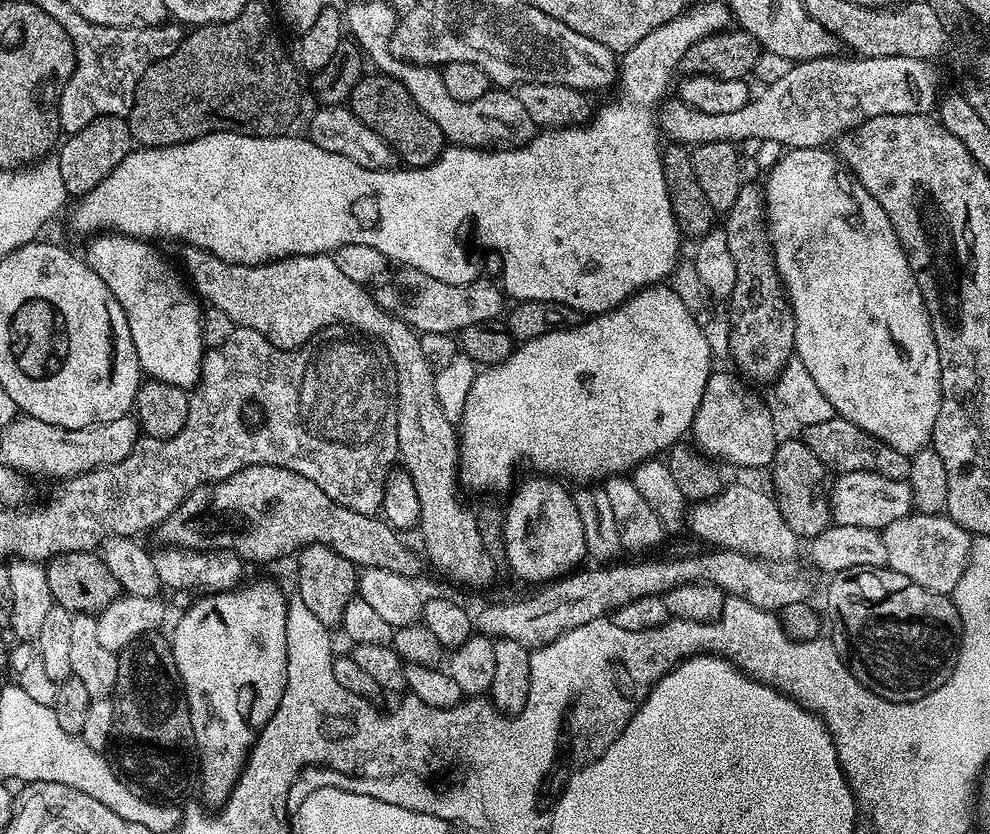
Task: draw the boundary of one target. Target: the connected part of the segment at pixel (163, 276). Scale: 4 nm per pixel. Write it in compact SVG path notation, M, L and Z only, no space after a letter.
M104 230L89 240L92 241L86 253L88 265L110 286L110 294L118 298L118 306L122 306L126 314L141 373L154 380L170 382L170 386L185 390L195 388L200 382L200 363L206 351L202 342L202 308L181 273L176 273L160 257L155 243L136 236Z

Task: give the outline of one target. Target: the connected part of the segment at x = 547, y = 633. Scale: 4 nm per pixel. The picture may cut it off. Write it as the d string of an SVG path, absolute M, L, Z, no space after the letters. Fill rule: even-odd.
M729 548L706 551L702 556L686 556L682 560L646 558L642 564L617 563L615 566L592 566L596 568L589 572L576 570L543 585L525 600L492 604L482 609L480 613L475 613L474 624L489 638L513 640L523 648L535 650L558 638L566 630L574 630L574 626L586 626L586 622L605 619L613 608L626 606L626 602L634 602L634 598L663 596L679 584L713 584L728 596L741 596L746 602L774 613L811 597L812 580L807 570L795 568L795 563L758 560L755 556L747 556Z

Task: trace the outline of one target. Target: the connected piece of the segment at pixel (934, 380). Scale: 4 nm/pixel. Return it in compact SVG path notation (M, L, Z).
M827 147L822 148L793 148L785 151L780 161L774 167L767 169L766 176L768 181L763 181L762 187L764 189L764 207L768 213L768 235L772 238L772 253L776 259L776 269L782 278L785 290L788 291L788 301L794 310L794 322L796 329L794 330L794 338L796 339L796 346L794 349L795 359L802 362L802 366L806 366L806 370L810 370L810 378L814 378L815 384L818 385L818 390L822 390L822 394L826 394L826 398L830 402L833 413L842 419L848 419L850 422L858 426L866 434L872 436L873 441L879 442L881 440L884 444L889 444L896 452L907 452L913 454L925 447L931 441L932 431L934 430L934 422L938 418L938 406L940 405L940 363L938 362L938 346L934 342L934 330L930 322L930 314L926 310L926 302L922 298L922 290L918 290L918 282L914 278L914 274L908 265L906 254L902 250L902 246L898 242L898 234L894 234L894 226L890 226L890 218L886 218L886 210L882 210L882 206L878 206L878 202L874 202L874 198L866 190L866 186L862 186L862 182L858 182L858 178L852 169L840 159L835 151L829 150Z

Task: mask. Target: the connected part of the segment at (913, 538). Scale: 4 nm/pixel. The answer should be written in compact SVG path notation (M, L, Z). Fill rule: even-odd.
M919 511L898 518L898 522L890 522L882 535L886 542L887 567L910 578L910 582L943 596L948 596L958 586L958 578L962 578L968 565L974 539L971 532L958 526L958 522L946 514Z

